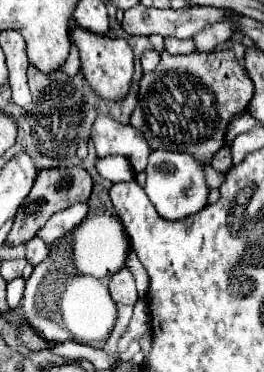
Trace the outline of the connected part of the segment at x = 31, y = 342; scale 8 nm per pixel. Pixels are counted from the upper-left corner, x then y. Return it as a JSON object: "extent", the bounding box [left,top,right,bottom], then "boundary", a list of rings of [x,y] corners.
{"extent":[20,325,52,349],"boundary":[[[22,325],[20,337],[22,337],[22,341],[24,341],[30,349],[48,349],[48,347],[52,347],[52,343],[40,339],[40,337],[38,337],[38,335],[28,327],[28,325]]]}

